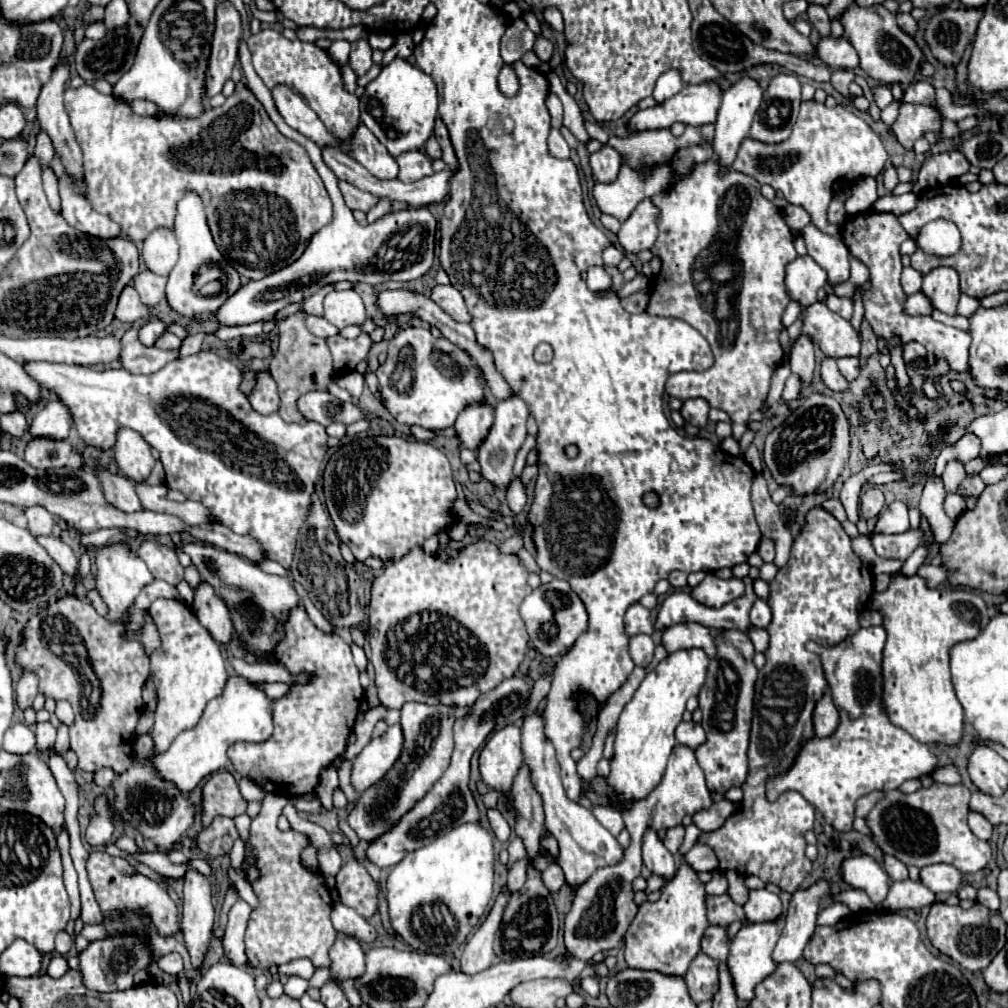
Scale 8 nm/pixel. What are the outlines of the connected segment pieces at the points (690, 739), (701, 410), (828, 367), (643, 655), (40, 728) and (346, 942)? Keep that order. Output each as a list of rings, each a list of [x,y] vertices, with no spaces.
[[[680,723],[676,727],[676,739],[680,745],[686,745],[690,749],[696,749],[698,745],[702,745],[706,741],[706,735],[704,735],[704,729],[700,723]]]
[[[688,399],[684,401],[682,409],[680,409],[680,415],[684,417],[686,423],[690,425],[696,425],[696,427],[706,427],[706,421],[708,421],[708,403],[704,399]]]
[[[830,357],[824,359],[820,373],[822,373],[822,381],[824,381],[824,385],[828,389],[832,389],[832,391],[846,391],[846,389],[850,389],[850,383],[842,377],[842,373],[838,371],[834,359],[830,359]]]
[[[632,635],[628,643],[628,651],[630,651],[634,665],[646,667],[654,657],[654,643],[650,635]]]
[[[50,721],[46,723],[36,723],[36,739],[38,739],[38,747],[40,751],[48,751],[54,745],[56,739],[56,729]]]
[[[340,937],[330,949],[332,957],[332,977],[338,981],[346,981],[350,977],[362,977],[366,963],[364,963],[364,949],[358,939],[354,937]]]

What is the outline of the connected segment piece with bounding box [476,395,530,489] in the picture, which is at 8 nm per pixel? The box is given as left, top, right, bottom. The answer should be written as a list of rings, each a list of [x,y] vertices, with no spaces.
[[[510,397],[508,401],[500,401],[494,405],[494,425],[490,427],[488,435],[484,437],[484,441],[480,443],[480,447],[476,449],[476,457],[478,457],[478,463],[482,467],[482,477],[486,481],[490,481],[494,487],[498,489],[504,489],[510,485],[514,473],[514,459],[516,459],[516,453],[518,449],[522,447],[524,439],[526,439],[526,419],[530,415],[526,403],[520,399],[520,397]]]

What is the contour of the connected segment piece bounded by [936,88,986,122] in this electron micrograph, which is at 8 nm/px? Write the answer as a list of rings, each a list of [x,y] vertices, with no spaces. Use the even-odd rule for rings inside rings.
[[[946,88],[936,89],[936,107],[944,118],[955,122],[969,116],[984,116],[986,114],[985,109],[980,107],[957,106],[953,101],[951,92]]]

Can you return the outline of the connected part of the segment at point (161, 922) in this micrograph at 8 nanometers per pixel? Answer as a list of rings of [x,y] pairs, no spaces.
[[[92,851],[88,857],[88,879],[92,883],[94,895],[100,903],[100,909],[114,915],[116,911],[130,909],[130,911],[142,911],[152,917],[152,923],[158,927],[160,935],[176,935],[180,933],[180,913],[178,905],[172,901],[166,889],[162,889],[156,881],[144,877],[138,873],[128,861],[120,857],[112,857],[106,851]]]

